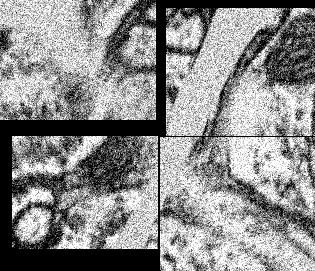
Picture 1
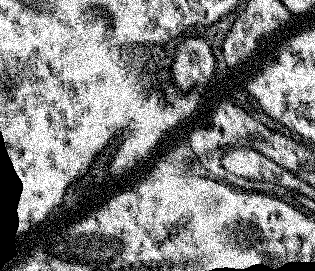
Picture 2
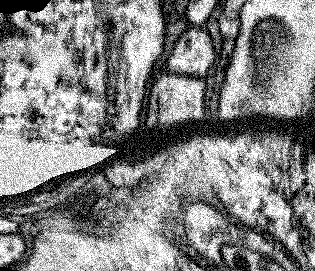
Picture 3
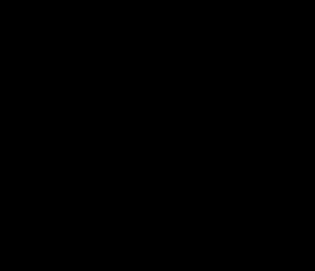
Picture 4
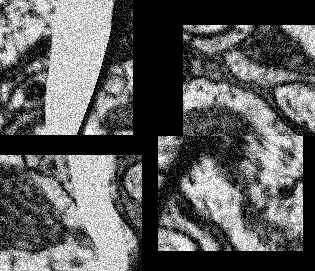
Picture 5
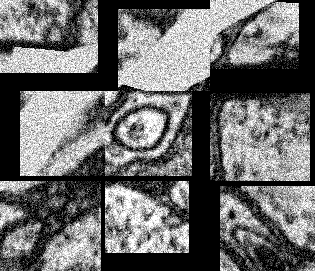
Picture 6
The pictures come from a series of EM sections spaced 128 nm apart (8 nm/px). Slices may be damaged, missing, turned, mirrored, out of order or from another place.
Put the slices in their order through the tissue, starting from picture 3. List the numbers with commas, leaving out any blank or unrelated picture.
3, 1, 6, 5, 2

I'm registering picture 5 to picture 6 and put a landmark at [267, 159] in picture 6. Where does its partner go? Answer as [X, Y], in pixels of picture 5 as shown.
[9, 6]

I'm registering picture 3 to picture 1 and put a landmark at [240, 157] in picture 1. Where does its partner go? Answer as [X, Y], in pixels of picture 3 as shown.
[215, 157]

